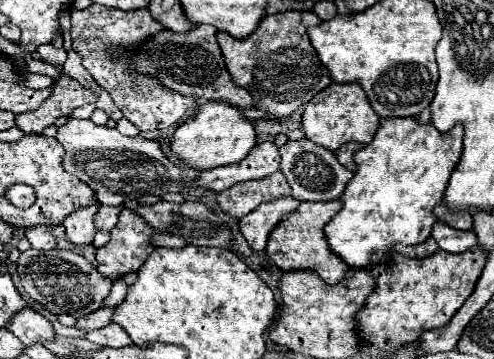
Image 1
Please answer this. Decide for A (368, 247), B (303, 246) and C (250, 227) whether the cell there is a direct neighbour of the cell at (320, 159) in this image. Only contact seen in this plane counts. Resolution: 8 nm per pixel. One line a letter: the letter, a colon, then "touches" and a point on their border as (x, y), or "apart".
A: touches (346, 185)
B: touches (321, 200)
C: touches (295, 198)

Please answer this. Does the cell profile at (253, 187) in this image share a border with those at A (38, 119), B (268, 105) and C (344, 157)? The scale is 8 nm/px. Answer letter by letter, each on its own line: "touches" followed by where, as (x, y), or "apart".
A: apart
B: apart
C: apart

